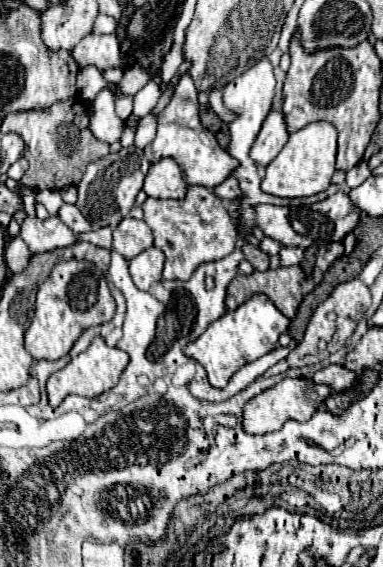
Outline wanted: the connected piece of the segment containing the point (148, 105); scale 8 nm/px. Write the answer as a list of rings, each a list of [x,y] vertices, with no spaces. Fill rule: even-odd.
[[[150,81],[142,91],[138,91],[134,95],[134,111],[132,111],[132,115],[134,117],[144,117],[146,113],[150,113],[156,107],[160,95],[162,95],[160,85],[156,81]]]

